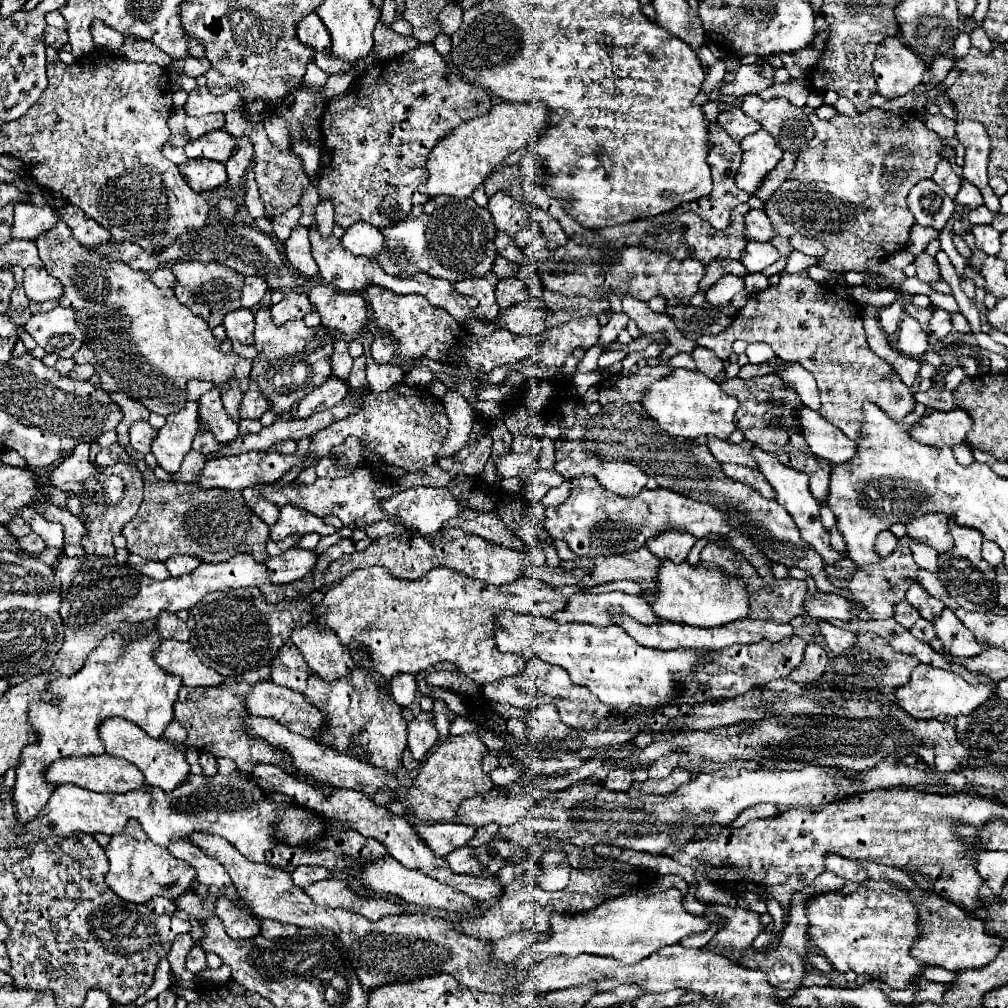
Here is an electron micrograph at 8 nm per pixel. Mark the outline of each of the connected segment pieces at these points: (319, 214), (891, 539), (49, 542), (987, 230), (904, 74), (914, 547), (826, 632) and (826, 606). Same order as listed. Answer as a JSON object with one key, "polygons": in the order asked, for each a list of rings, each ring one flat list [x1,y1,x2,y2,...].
{"polygons":[[[322,200,316,206,316,222,318,222,318,232,322,236,332,236,332,228,334,228,334,208,330,200]],[[884,530,877,536,875,550,881,557,890,556,896,544,898,544,898,538,890,530]],[[20,508,20,516,32,526,32,532,42,536,48,548,64,548,64,530,60,524,44,520,40,514,36,514,34,508]],[[972,226,970,228,976,238,976,248,984,250,986,254,994,256,1000,252,1000,232,992,226]],[[884,38,876,48,874,78,884,98,898,98,922,82,926,62,910,52,900,38]],[[906,538,906,544,910,546,912,556,914,556,914,562,920,568,930,570,930,572,936,572,938,570,938,554,936,554,936,550,932,550,926,544,920,544,918,540,912,540,912,538]],[[820,622,820,630,822,630,822,636,826,638,826,644,828,644,830,652,836,654,836,656,844,656,846,650,850,650,856,644,856,638,854,638,856,634,834,628,828,622]],[[816,592,814,596,808,594,804,602,804,610,806,614,820,620,830,620,830,618,838,618,842,622,854,620,850,602,836,594,822,594,822,592]]]}

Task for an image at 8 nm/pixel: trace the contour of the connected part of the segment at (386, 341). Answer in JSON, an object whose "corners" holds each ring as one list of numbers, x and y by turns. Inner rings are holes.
{"corners":[[378,336,374,342,372,342,372,358,378,362,378,364,388,364,392,362,392,358,396,356,396,342,390,338,390,336]]}

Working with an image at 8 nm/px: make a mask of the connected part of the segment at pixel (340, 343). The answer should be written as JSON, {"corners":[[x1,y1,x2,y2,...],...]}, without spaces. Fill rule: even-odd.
{"corners":[[342,338,336,340,332,360,334,360,334,364,336,364,336,366,334,366,334,374,336,374,340,380,348,382,348,376,350,376,350,372,352,372,352,364,354,364,354,358,348,354,348,342,346,342,346,340,342,340]]}

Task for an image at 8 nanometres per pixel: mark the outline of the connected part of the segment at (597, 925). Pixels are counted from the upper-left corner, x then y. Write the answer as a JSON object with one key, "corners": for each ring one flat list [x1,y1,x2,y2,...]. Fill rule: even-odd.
{"corners":[[670,888,660,894,646,894,646,892,634,892,630,896,618,896,612,900,606,900,604,904,596,906,594,910,576,914,576,916,564,916,554,914,550,918,552,934,546,940,546,944,532,946,526,954,528,960,516,962,516,968,526,968,538,956,532,954,546,954,546,956,568,956,574,958,578,954,596,954,596,956,610,956,624,964,636,964,656,952,662,946,676,944,686,936,702,934,710,928,708,916,696,916,690,914,684,908,684,894,678,888]]}

